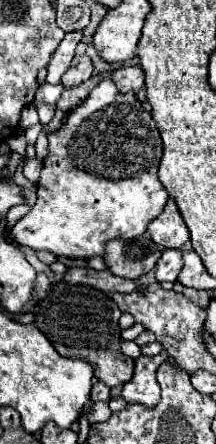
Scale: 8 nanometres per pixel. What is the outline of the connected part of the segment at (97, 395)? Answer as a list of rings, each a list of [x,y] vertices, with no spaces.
[[[96,381],[94,387],[92,387],[92,395],[90,395],[94,401],[110,401],[110,387],[104,385],[102,381]]]

